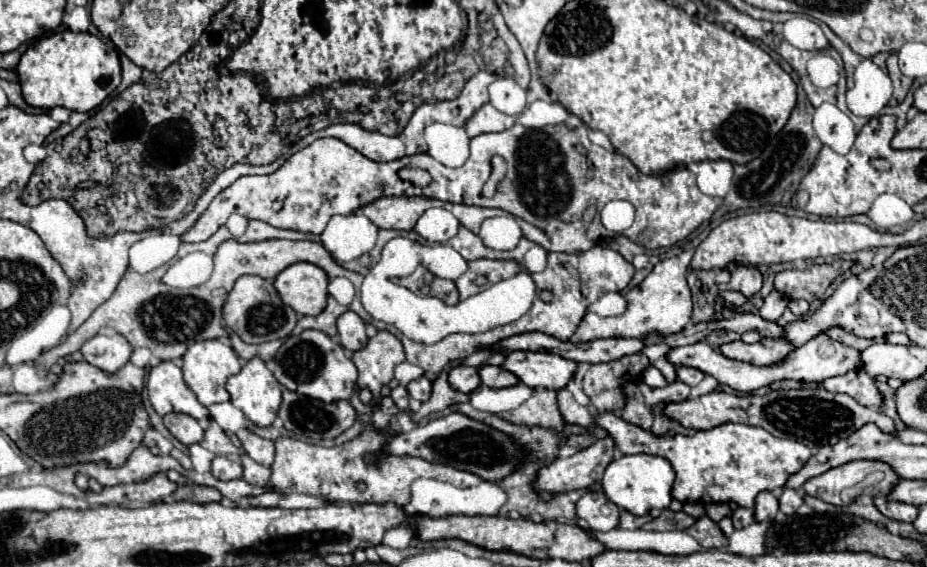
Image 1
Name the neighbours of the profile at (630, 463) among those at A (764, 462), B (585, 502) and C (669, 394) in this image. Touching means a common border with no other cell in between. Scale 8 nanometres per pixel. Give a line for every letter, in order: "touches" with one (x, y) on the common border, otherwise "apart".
A: touches (661, 457)
B: touches (610, 501)
C: apart

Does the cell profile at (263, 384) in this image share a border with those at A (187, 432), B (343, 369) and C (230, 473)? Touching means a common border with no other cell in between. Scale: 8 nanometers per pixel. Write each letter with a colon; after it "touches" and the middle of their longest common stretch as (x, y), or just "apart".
A: apart
B: touches (276, 379)
C: apart

